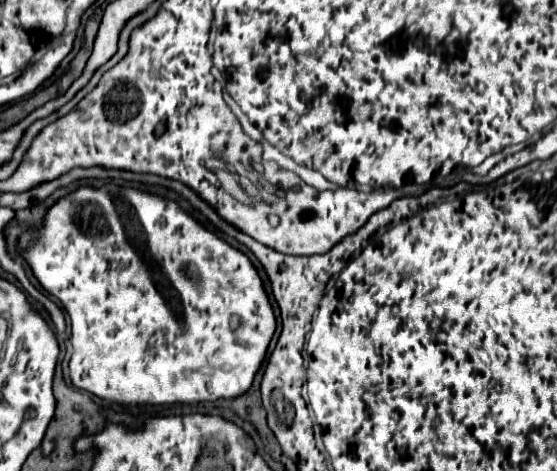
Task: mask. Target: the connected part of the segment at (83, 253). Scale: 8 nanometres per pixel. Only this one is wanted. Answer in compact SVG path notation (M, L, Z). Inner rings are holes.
M108 182L100 188L84 184L70 194L64 194L46 210L44 220L42 220L42 228L26 230L24 234L20 234L18 254L28 262L28 266L32 268L32 274L40 282L40 286L48 294L58 298L70 316L70 339L73 352L68 370L70 370L70 380L73 386L80 390L86 390L86 392L90 392L102 400L124 404L124 406L130 406L130 404L158 406L158 404L176 404L176 402L182 402L182 404L184 402L216 402L220 398L234 400L234 398L248 392L248 388L252 386L254 374L258 372L258 368L262 366L262 362L266 358L270 340L272 340L274 330L276 330L276 316L274 316L274 310L270 306L268 294L264 290L262 278L258 276L258 270L254 268L250 258L244 252L232 248L228 242L224 242L214 232L212 234L208 234L208 232L210 230L204 228L198 220L194 220L178 202L164 198L160 194L146 192L146 190L118 186L114 182ZM170 256L176 256L178 262L170 262Z

